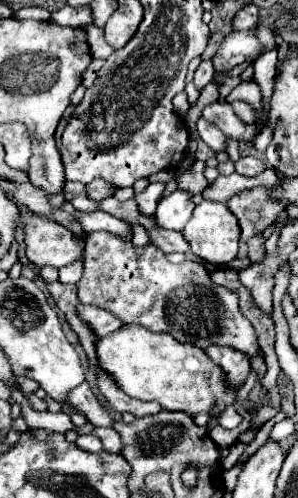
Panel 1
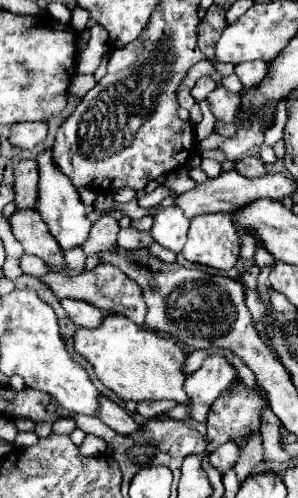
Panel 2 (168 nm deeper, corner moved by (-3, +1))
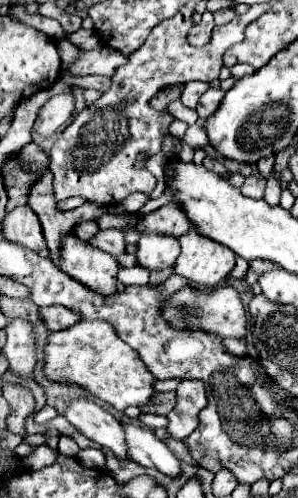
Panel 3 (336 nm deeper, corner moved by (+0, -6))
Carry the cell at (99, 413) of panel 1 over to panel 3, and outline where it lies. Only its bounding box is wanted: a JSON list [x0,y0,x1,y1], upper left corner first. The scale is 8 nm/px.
[122,423,180,475]

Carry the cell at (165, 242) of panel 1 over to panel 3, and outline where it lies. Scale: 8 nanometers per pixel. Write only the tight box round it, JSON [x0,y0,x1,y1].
[90,229,126,257]

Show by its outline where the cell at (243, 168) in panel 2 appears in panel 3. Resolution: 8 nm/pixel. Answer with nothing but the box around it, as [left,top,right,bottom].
[240,175,266,199]

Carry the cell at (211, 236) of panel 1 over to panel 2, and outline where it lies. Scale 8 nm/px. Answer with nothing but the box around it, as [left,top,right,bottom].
[183,214,241,270]

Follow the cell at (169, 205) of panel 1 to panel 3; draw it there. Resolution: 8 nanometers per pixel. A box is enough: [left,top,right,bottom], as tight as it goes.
[138,235,180,269]

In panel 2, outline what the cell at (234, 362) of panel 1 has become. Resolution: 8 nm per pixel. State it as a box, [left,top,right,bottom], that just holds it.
[183,354,237,422]

